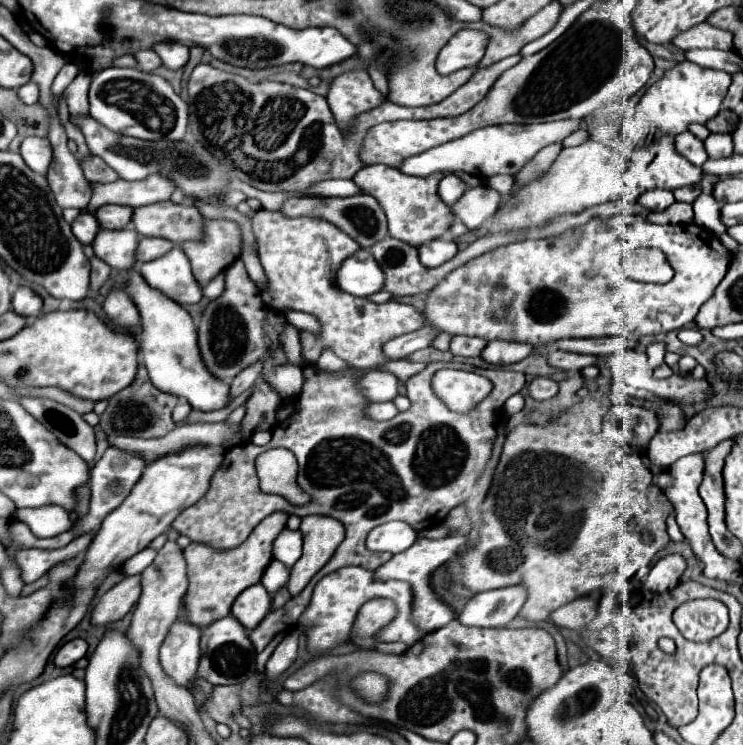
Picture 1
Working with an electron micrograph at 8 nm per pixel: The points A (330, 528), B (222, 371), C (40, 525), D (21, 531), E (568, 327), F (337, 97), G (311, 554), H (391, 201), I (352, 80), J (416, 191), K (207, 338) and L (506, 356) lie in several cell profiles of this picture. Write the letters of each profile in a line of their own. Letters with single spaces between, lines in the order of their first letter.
A G
B K
C
D
E
F I
H J
L

